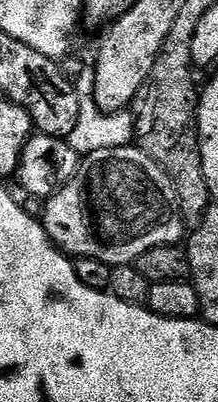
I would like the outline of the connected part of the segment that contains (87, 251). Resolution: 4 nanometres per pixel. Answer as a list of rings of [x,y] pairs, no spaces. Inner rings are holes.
[[[137,145],[101,149],[85,156],[72,181],[45,200],[40,222],[63,255],[75,260],[92,258],[111,268],[137,264],[148,249],[173,247],[184,239],[176,189],[164,169]]]

